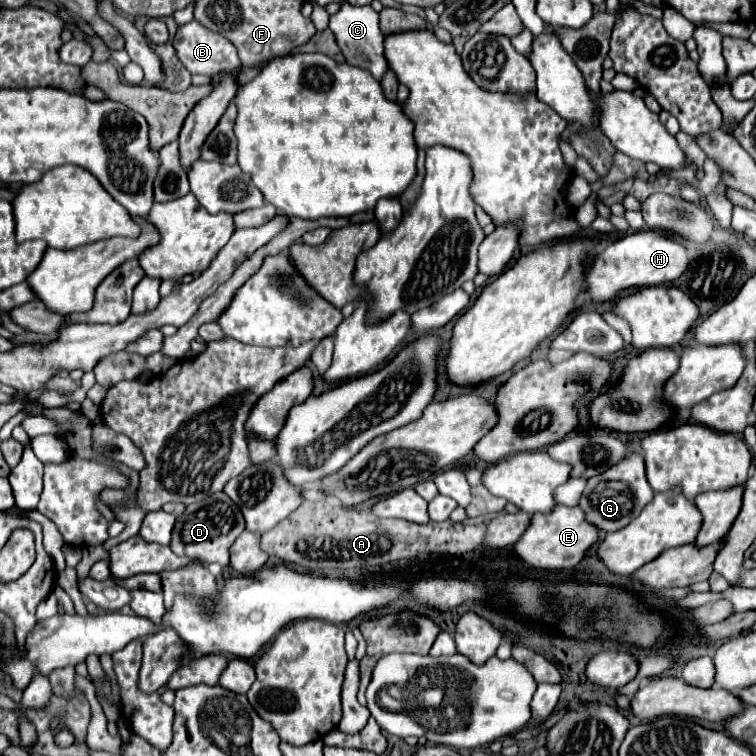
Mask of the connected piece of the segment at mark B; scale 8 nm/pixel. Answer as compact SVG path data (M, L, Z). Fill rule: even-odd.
M196 20L178 28L174 36L174 48L180 62L192 74L206 74L214 78L234 72L242 66L236 46L222 34L200 26Z

